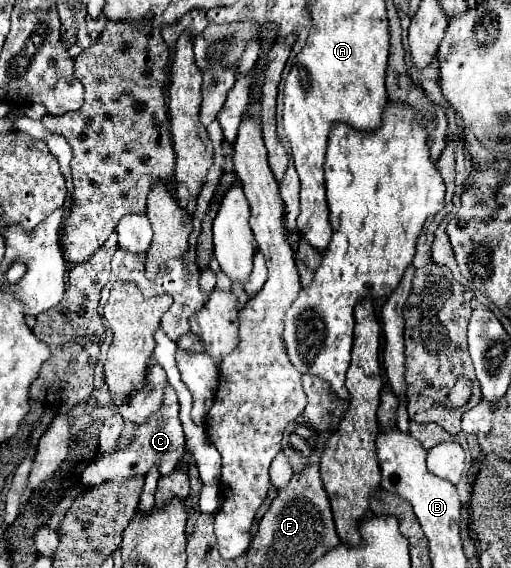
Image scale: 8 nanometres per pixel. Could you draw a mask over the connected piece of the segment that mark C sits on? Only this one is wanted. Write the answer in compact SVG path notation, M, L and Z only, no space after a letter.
M171 387L165 389L165 401L159 411L155 411L143 425L135 427L135 439L125 449L119 449L113 455L101 455L91 465L87 465L81 481L85 485L101 485L105 481L125 481L131 477L145 477L151 467L159 467L161 475L169 475L181 465L189 463L189 455L185 451L185 437L179 423L179 401Z

